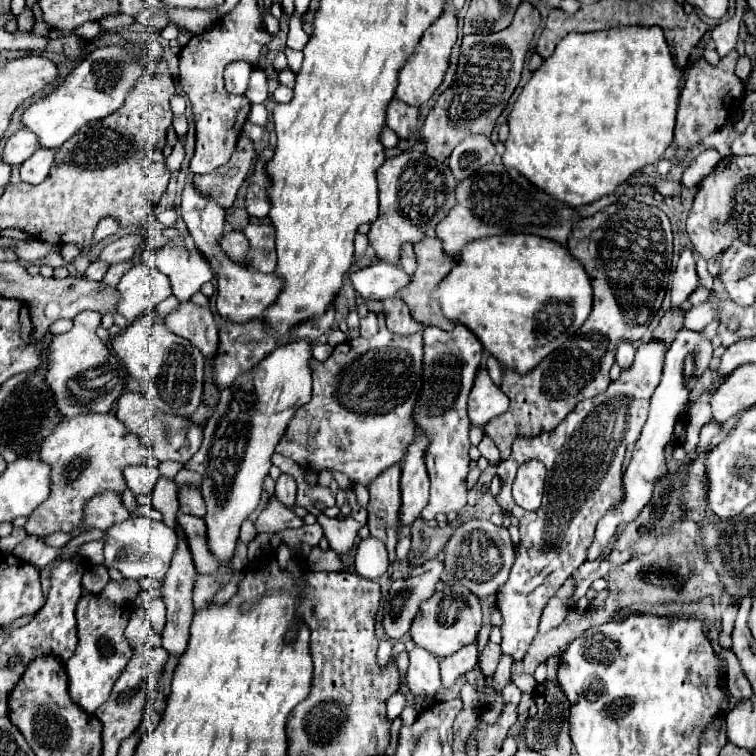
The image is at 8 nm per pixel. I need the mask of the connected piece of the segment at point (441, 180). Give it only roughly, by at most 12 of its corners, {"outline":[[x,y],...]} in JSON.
{"outline":[[418,150],[378,168],[368,242],[398,264],[454,206],[458,182]]}

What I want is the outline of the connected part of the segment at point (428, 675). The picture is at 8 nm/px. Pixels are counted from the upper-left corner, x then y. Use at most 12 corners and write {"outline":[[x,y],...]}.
{"outline":[[422,648],[408,652],[408,690],[434,700],[440,688],[438,658]]}

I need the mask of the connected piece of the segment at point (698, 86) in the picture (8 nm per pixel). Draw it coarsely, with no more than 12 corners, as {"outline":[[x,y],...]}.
{"outline":[[734,50],[686,68],[676,158],[720,130],[742,104]]}

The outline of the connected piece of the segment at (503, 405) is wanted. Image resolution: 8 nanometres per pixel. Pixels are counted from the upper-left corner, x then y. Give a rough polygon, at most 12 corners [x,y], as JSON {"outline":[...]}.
{"outline":[[478,370],[468,416],[488,424],[508,408],[506,394]]}

